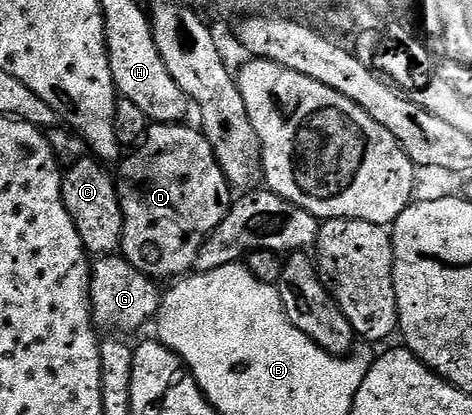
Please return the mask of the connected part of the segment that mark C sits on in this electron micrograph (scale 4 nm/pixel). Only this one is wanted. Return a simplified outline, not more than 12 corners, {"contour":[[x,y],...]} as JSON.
{"contour":[[104,163],[62,171],[63,203],[91,256],[123,244],[123,203]]}

